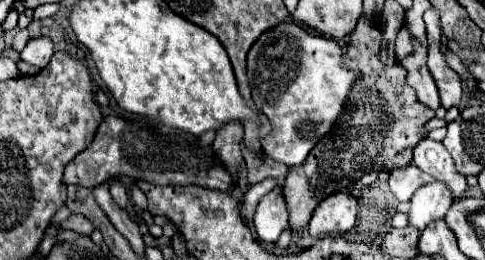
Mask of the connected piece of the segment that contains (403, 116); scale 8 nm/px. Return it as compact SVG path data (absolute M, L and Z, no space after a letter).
M363 17L359 19L355 31L349 35L349 43L343 49L343 57L341 57L341 65L345 69L357 69L359 77L353 83L351 93L347 95L345 107L341 111L341 115L337 117L337 121L333 123L331 133L327 133L315 147L313 151L307 155L305 163L299 167L291 167L283 185L283 195L287 199L287 207L289 207L289 225L291 229L297 233L297 237L303 235L311 213L315 211L315 207L331 193L337 193L339 189L347 189L347 185L351 183L349 179L343 177L363 177L365 173L379 173L379 171L393 171L393 169L403 169L411 163L413 157L413 149L415 145L425 137L425 123L435 117L435 111L421 105L417 101L415 91L407 85L405 77L407 71L401 65L393 65L387 67L381 63L379 59L379 49L381 49L381 27L377 21L369 23Z

